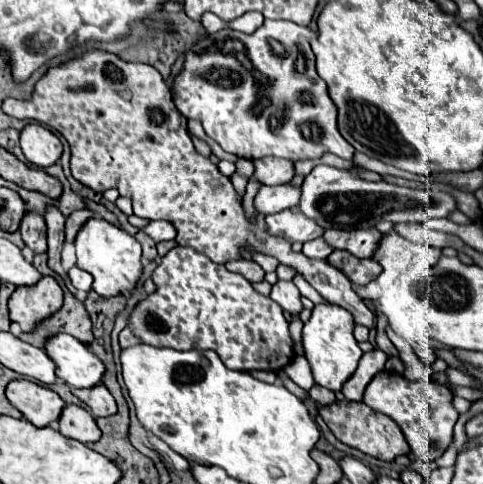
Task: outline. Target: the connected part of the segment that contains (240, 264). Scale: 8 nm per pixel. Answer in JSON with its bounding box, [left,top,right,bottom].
[224,258,264,282]

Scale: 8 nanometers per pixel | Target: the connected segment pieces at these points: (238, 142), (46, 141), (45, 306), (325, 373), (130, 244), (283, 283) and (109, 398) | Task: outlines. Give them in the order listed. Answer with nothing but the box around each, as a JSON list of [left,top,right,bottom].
[[172,20,354,162],[20,124,62,168],[8,276,64,332],[302,302,362,392],[68,218,142,298],[270,280,302,314],[72,384,116,418]]

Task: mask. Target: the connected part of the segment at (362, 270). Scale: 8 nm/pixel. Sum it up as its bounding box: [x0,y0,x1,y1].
[328,250,382,286]

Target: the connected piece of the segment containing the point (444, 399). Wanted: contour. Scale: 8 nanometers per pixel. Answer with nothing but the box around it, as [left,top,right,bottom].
[362,370,458,462]

